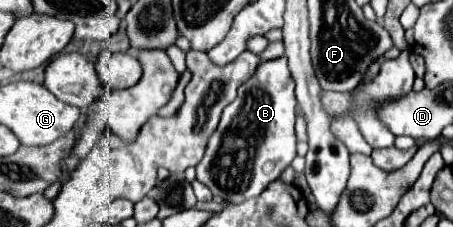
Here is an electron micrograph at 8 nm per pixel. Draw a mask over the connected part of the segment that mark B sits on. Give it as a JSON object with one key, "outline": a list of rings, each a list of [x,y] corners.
{"outline":[[[282,56],[276,60],[262,62],[252,74],[252,78],[248,78],[238,88],[236,100],[224,110],[218,130],[208,140],[204,158],[196,166],[196,180],[208,186],[214,196],[220,196],[222,200],[228,200],[234,204],[240,204],[248,198],[256,198],[260,192],[268,188],[270,182],[280,178],[280,174],[290,166],[290,162],[296,156],[294,110],[296,110],[296,98],[294,98],[292,74],[288,70],[288,60]]]}

